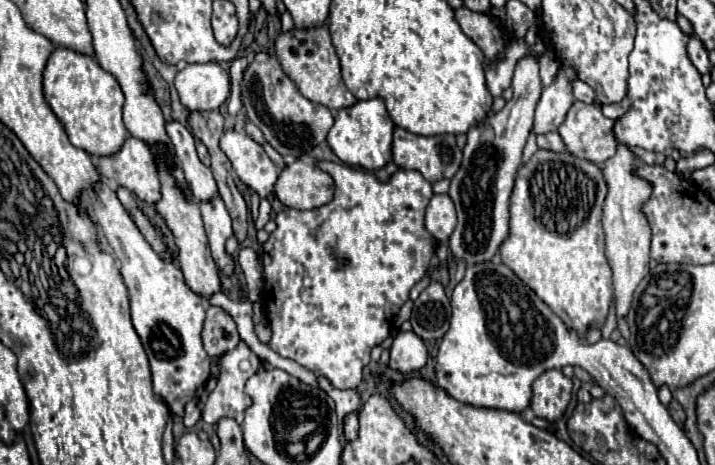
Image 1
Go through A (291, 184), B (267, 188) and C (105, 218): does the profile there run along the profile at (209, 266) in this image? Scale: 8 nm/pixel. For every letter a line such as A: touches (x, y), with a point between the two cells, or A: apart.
A: apart
B: apart
C: touches (187, 284)

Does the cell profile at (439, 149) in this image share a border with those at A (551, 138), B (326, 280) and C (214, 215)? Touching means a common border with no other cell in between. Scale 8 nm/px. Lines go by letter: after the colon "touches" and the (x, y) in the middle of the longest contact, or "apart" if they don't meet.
A: apart
B: touches (419, 173)
C: apart

